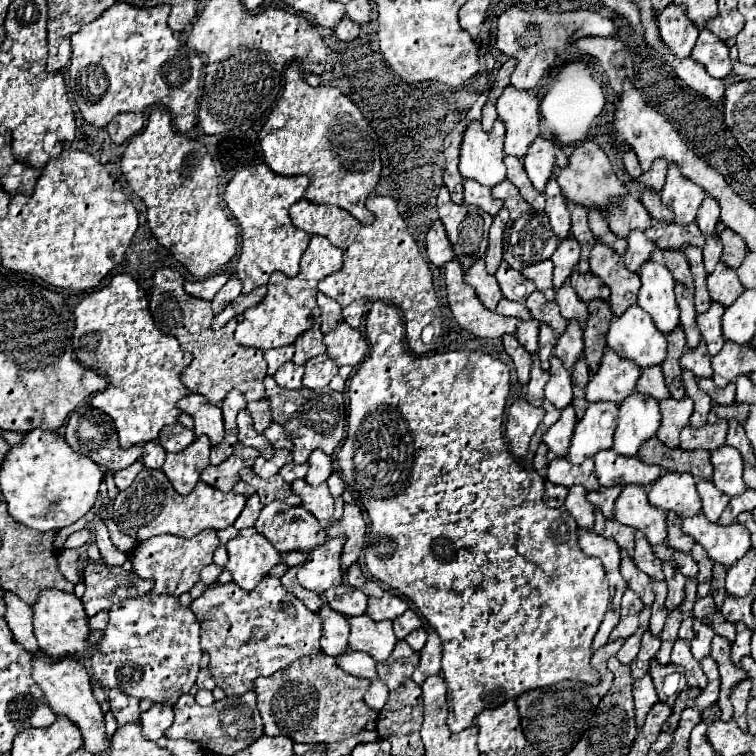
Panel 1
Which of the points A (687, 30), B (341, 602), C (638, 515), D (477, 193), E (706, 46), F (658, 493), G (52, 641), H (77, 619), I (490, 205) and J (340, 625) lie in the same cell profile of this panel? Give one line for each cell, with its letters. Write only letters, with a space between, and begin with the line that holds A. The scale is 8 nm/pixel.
A
B
C
D I
E
F
G H
J

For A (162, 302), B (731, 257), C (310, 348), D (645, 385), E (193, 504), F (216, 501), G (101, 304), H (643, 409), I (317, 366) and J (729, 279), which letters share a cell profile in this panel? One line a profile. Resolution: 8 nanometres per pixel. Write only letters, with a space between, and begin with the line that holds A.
A
B
C
D
E F
G
H
I
J

